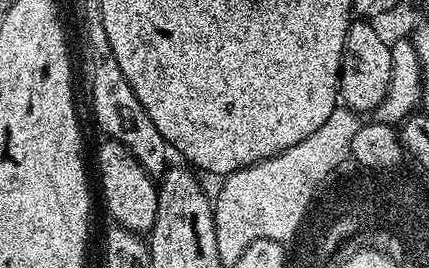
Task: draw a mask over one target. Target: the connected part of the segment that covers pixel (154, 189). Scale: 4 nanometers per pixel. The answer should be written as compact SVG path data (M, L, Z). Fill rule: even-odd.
M103 140L98 149L98 181L102 184L102 197L106 200L106 209L115 226L127 229L139 235L149 234L156 223L158 210L158 187L155 178L150 177L140 167L140 163L118 141Z

